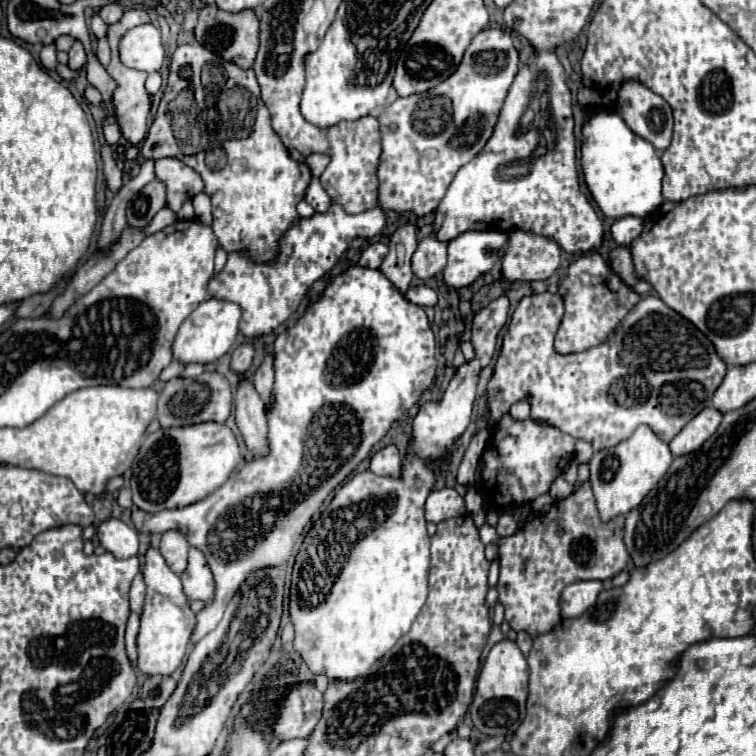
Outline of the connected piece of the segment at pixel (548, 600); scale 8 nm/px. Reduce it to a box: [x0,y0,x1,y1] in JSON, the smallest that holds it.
[489,480,629,638]

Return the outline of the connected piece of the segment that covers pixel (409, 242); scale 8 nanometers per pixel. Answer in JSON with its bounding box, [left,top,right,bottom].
[381,220,417,294]

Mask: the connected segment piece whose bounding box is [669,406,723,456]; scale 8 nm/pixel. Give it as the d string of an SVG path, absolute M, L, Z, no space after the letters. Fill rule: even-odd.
M703 408L671 442L669 448L673 456L683 456L699 450L699 446L717 430L723 414L715 408Z

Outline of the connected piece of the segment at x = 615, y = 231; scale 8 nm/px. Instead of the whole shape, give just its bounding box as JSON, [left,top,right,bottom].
[611,216,643,246]

